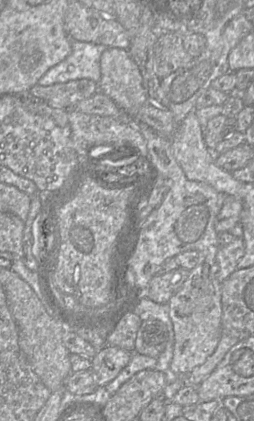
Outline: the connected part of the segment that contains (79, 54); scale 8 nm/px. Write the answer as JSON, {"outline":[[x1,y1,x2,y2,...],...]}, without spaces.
{"outline":[[71,39,72,52,59,64,50,68,38,81,40,86,48,86,56,83,66,83,78,79,91,79,98,83,101,79,100,58,107,49,105,45,90,42,82,42]]}

